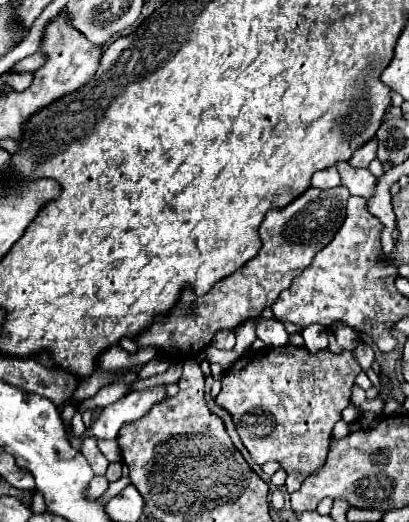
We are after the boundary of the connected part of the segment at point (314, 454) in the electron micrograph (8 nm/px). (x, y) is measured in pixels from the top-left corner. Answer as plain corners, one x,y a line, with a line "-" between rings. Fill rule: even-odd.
285,347
285,349
263,349
249,351
237,359
221,381
221,393
217,395
217,405
231,413
237,433
251,453
253,461
263,465
267,461
279,461
287,473
287,493
297,491
303,481
317,473
329,453
329,439
335,423
341,419
341,411
351,401
351,389
361,367
353,359
351,351
339,355
331,351
319,351
309,355
305,347

